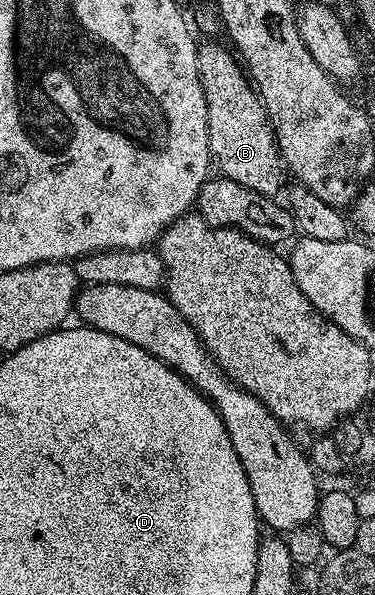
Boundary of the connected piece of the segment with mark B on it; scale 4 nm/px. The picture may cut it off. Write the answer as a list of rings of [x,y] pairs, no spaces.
[[[214,40],[203,41],[198,47],[198,67],[200,68],[200,84],[204,88],[204,100],[208,104],[208,144],[211,159],[220,169],[221,177],[236,180],[236,184],[244,184],[244,188],[252,188],[258,194],[277,195],[282,186],[284,163],[274,143],[274,130],[266,121],[266,110],[262,99],[258,97],[241,61],[229,49],[217,46]]]

